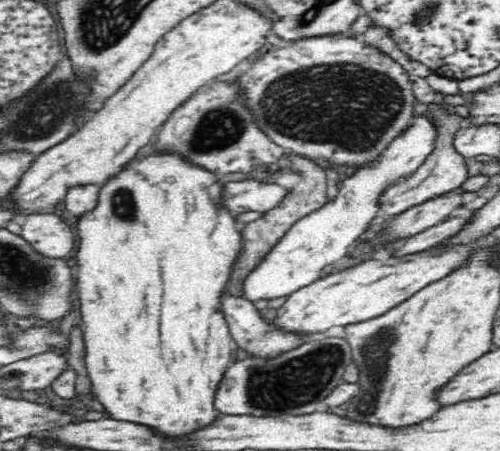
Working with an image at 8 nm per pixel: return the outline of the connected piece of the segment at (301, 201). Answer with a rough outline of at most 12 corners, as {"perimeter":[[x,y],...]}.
{"perimeter":[[293,155],[301,180],[280,206],[246,224],[226,294],[247,276],[298,220],[328,204],[325,169]]}

